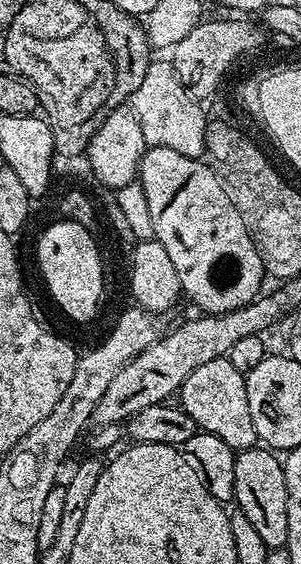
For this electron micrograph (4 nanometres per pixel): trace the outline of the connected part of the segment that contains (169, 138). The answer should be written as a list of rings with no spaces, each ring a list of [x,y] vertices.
[[[150,60],[143,75],[143,83],[139,83],[139,87],[133,92],[131,104],[142,124],[143,137],[149,147],[167,147],[171,151],[179,151],[179,155],[195,158],[204,154],[207,117],[201,114],[201,109],[197,106],[200,104],[185,88],[168,60]]]

